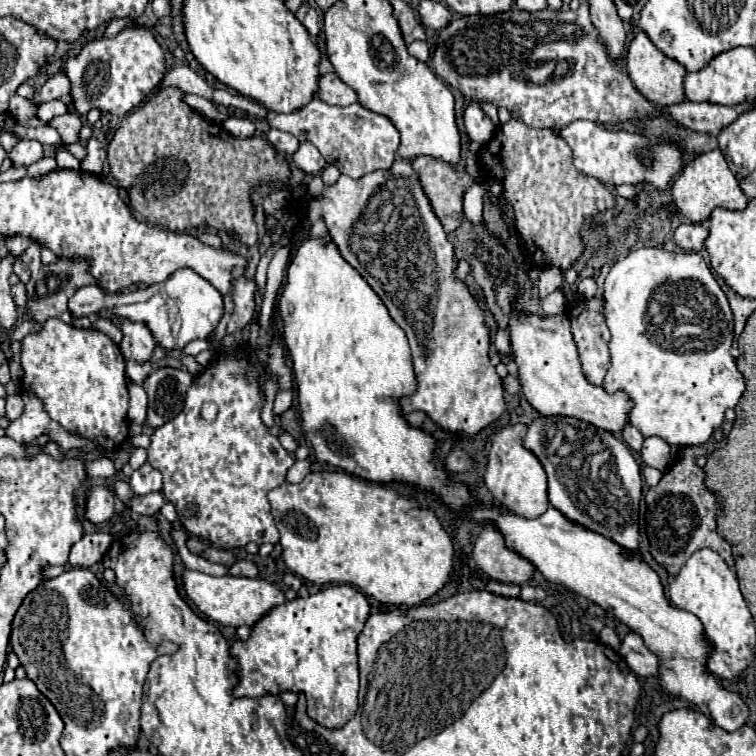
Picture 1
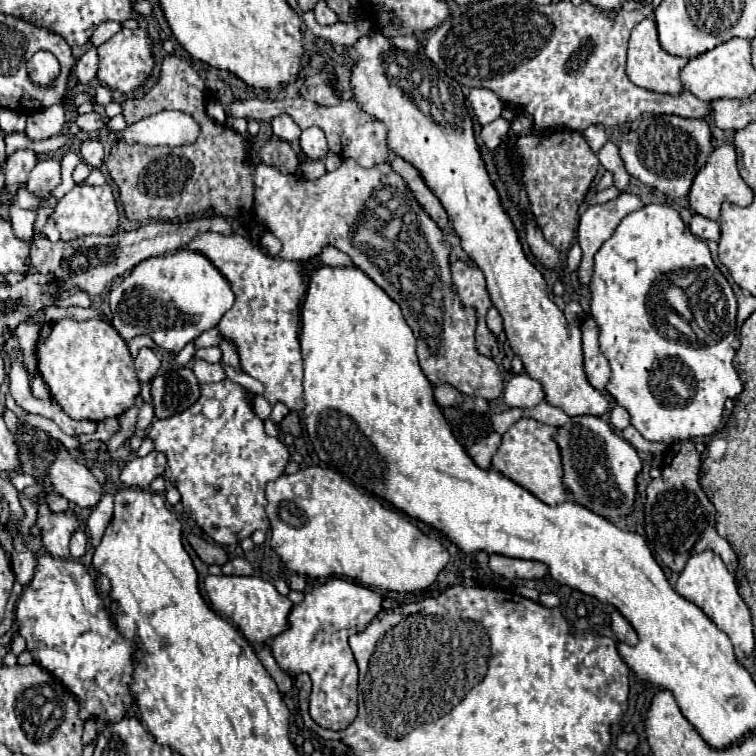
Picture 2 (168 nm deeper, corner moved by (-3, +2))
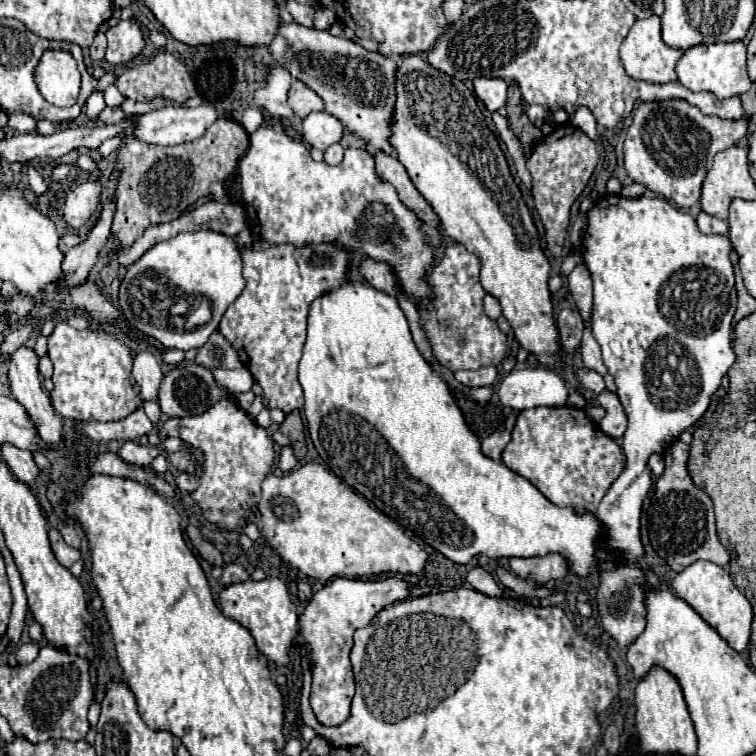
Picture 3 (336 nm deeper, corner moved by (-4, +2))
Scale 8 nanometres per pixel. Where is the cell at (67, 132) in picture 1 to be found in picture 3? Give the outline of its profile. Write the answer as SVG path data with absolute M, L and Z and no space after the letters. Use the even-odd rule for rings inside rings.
M104 108L102 112L100 112L100 116L98 116L98 120L102 122L102 124L116 124L116 122L120 122L120 120L124 120L126 116L124 116L124 112L122 112L122 108Z

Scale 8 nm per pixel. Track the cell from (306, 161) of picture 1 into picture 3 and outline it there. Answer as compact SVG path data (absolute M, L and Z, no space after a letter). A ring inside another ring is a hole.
M312 112L304 118L304 142L312 148L326 150L330 144L340 142L344 126L328 112Z

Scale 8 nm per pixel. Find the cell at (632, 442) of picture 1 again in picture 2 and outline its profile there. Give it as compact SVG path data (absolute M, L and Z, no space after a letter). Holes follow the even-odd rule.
M613 406L611 408L611 424L617 428L617 430L623 430L625 426L629 426L631 422L629 422L629 414L627 414L627 410L623 408L623 406Z

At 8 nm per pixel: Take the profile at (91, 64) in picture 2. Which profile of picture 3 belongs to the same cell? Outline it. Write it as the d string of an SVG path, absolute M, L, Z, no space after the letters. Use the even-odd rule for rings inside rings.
M102 32L96 34L92 46L90 46L90 58L94 62L102 62L104 60L104 52L106 52L106 36Z

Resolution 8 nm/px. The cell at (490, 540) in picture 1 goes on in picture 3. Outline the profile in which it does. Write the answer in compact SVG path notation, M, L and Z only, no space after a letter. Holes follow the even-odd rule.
M560 554L534 556L534 558L510 558L510 572L520 578L530 578L536 584L546 584L568 574L566 560Z

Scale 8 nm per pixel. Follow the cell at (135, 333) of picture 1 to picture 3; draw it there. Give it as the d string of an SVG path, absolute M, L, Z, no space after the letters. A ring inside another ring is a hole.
M148 350L138 352L134 358L132 378L140 390L142 400L156 400L158 386L162 380L162 366L160 366L158 358Z

